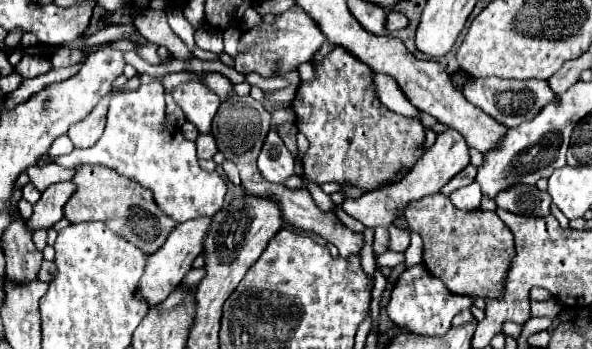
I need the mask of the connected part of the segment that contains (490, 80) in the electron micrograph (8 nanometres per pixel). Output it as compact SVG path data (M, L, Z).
M483 77L477 81L467 81L463 85L463 95L469 103L483 109L487 115L497 119L499 123L507 127L517 127L523 123L523 119L533 119L547 103L555 101L555 93L549 89L547 81L511 81L511 79L499 79L499 77Z

